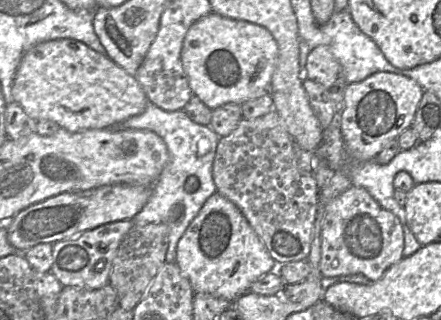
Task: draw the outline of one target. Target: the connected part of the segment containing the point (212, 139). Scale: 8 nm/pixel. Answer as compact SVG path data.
M149 101L143 113L105 129L149 130L160 136L167 145L168 162L154 184L148 202L135 215L133 222L139 225L165 223L171 219L176 206L183 206L183 215L174 222L170 229L165 258L166 263L175 262L180 238L198 215L206 200L216 192L213 180L213 163L220 136L209 125L193 122L183 110L165 111Z

